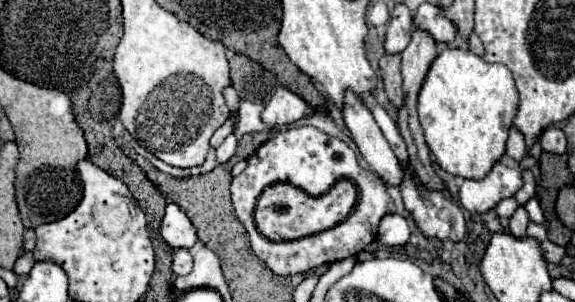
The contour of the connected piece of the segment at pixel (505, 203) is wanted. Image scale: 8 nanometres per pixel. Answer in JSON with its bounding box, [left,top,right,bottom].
[495,198,519,218]

